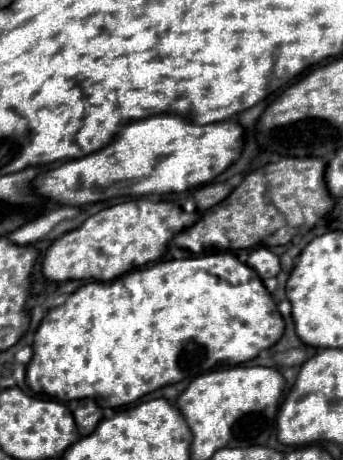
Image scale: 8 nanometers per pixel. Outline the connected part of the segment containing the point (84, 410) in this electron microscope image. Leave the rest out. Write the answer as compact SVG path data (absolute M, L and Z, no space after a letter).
M82 399L80 405L78 405L78 409L74 411L74 419L76 419L80 435L86 437L100 423L100 419L102 419L102 407L94 399Z

